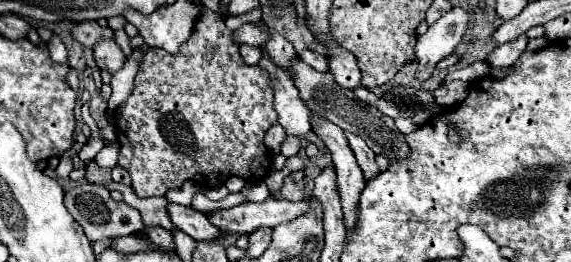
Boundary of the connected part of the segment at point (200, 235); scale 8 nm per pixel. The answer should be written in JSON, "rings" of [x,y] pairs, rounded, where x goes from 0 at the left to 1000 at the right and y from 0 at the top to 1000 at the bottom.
{"rings":[[[294,775],[291,798],[294,798],[301,851],[312,874],[319,874],[322,889],[329,889],[336,912],[371,912],[371,905],[385,897],[382,874],[364,844],[364,828],[336,790]]]}

